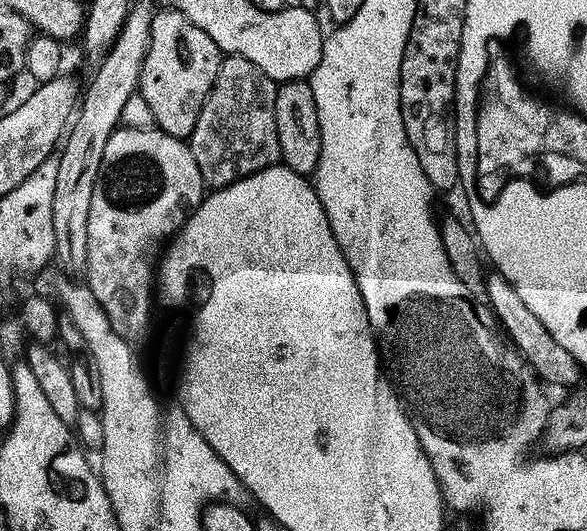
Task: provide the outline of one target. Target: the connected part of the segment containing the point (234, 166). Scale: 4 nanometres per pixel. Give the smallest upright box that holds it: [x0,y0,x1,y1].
[190,55,281,189]

